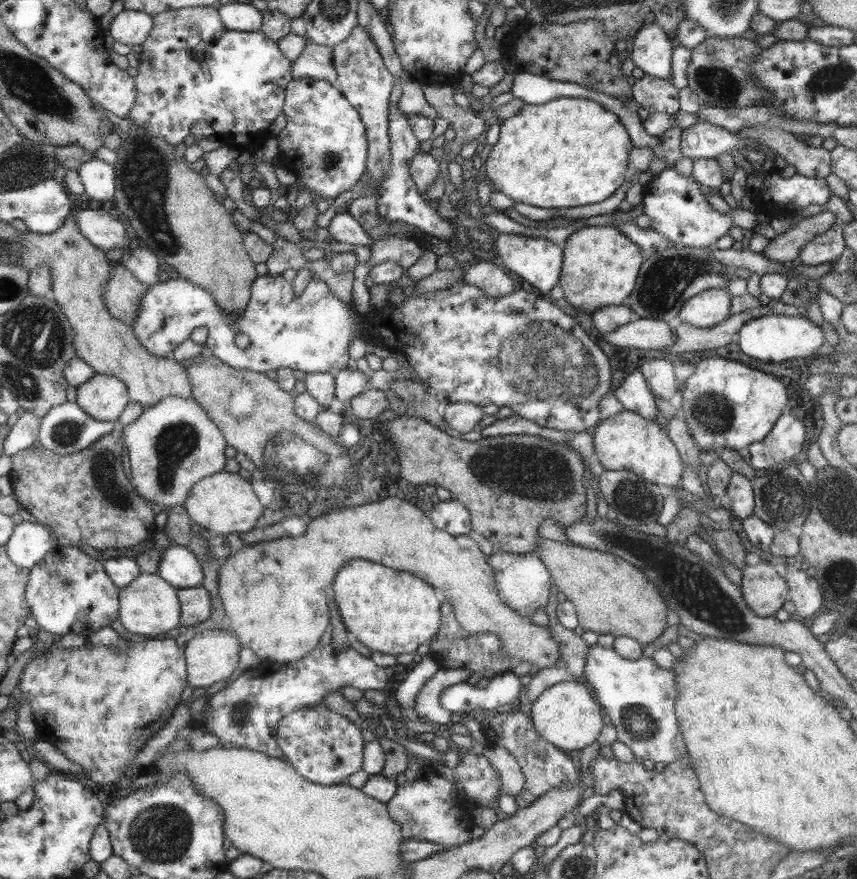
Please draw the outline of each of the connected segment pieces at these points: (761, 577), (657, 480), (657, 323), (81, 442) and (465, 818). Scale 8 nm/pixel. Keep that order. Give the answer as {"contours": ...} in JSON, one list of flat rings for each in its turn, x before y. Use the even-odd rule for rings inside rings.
{"contours":[[[767,561,742,568,741,592,746,605,760,617,773,617,787,598,783,576,779,578]],[[633,411,621,412,597,423,591,430,593,435,593,458,603,469,631,471,647,482,674,487,679,485,684,474,684,463,676,446,668,438,663,428]],[[633,318,627,325,614,332,603,334,603,340,617,348,639,350,665,350,675,342,672,324,661,320]],[[78,401,64,402,54,406,44,417,40,428,38,442,47,449,59,454,69,454,91,447,97,440,111,435,116,429,122,427,120,421,98,421,81,408]],[[429,769,418,771,403,770,394,777,397,790,386,803,389,816,401,826,403,839,414,839,441,845,443,850,463,846,470,841,469,830,475,825,468,809,464,810,463,802,453,792,455,784,448,775,438,775]]]}

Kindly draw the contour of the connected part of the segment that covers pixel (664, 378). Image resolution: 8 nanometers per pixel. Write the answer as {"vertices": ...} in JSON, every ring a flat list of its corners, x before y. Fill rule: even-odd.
{"vertices":[[655,358,655,360,645,360,641,364,640,372,653,396,657,395,659,398,669,400,676,391,671,364,672,358]]}

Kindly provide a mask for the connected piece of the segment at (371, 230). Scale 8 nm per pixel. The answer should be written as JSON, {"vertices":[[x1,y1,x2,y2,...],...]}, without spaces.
{"vertices":[[356,24,351,32,339,43,334,44,332,48,332,61,335,72,337,73,337,86,340,93,348,100,360,115,360,121,364,125,364,131,367,135,367,160,361,180,364,182,359,197,348,202,346,211,359,223,359,226,368,234,368,237,375,243,379,243,381,236,392,234,397,238,407,238,420,242,425,246,419,228,412,227,404,222,390,222,386,225,378,217,378,190,382,183,382,178,388,172,390,165,390,142,388,139,388,110,389,110,389,92,396,83,395,78,385,68,381,55,378,53,372,38,369,38,368,32,361,25]]}

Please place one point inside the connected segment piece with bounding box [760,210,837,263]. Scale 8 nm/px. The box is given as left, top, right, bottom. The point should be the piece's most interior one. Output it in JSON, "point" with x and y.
{"point":[784,246]}

